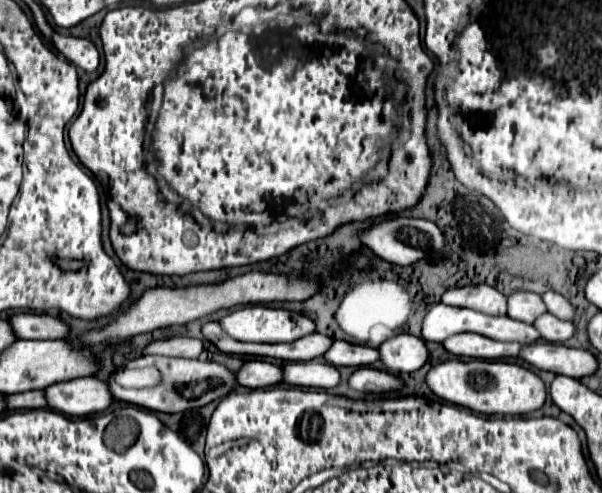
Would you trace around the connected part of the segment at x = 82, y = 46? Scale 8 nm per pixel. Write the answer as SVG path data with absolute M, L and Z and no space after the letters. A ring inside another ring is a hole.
M57 34L57 50L75 66L83 68L85 72L93 72L99 66L97 48L87 38L75 38L75 36L63 36Z

